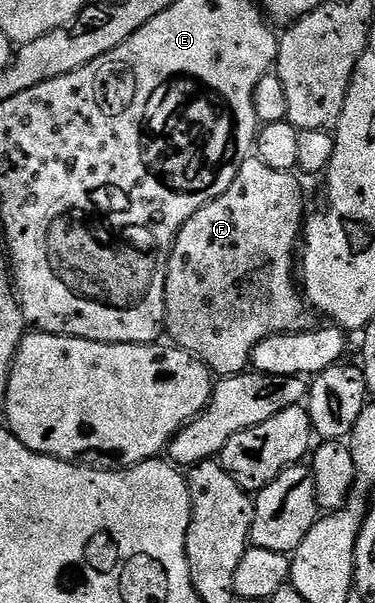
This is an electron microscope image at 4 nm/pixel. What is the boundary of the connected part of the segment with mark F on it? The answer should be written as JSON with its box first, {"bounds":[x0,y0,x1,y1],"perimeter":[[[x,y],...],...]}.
{"bounds":[166,155,311,378],"perimeter":[[[252,155],[242,164],[236,179],[232,179],[232,187],[228,187],[228,191],[224,191],[224,195],[220,195],[212,203],[200,207],[200,211],[196,211],[196,215],[192,215],[188,223],[184,223],[172,247],[172,255],[166,268],[166,329],[168,337],[170,333],[169,340],[177,348],[188,351],[194,357],[199,357],[210,368],[211,374],[219,378],[233,377],[236,373],[247,372],[254,348],[262,340],[276,336],[278,333],[296,333],[305,330],[311,324],[307,302],[296,284],[296,250],[299,248],[300,238],[304,233],[302,185],[296,178],[294,173],[276,171],[268,167],[268,163],[264,163],[257,155]]]}

